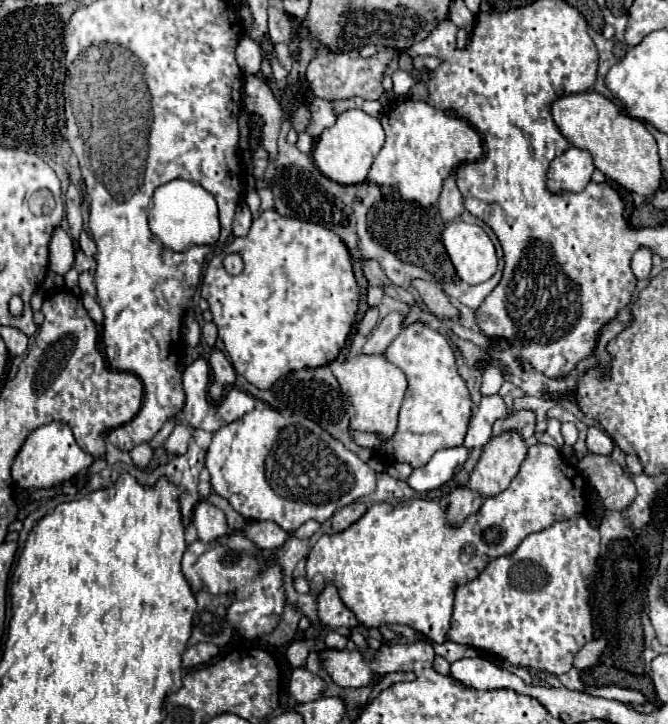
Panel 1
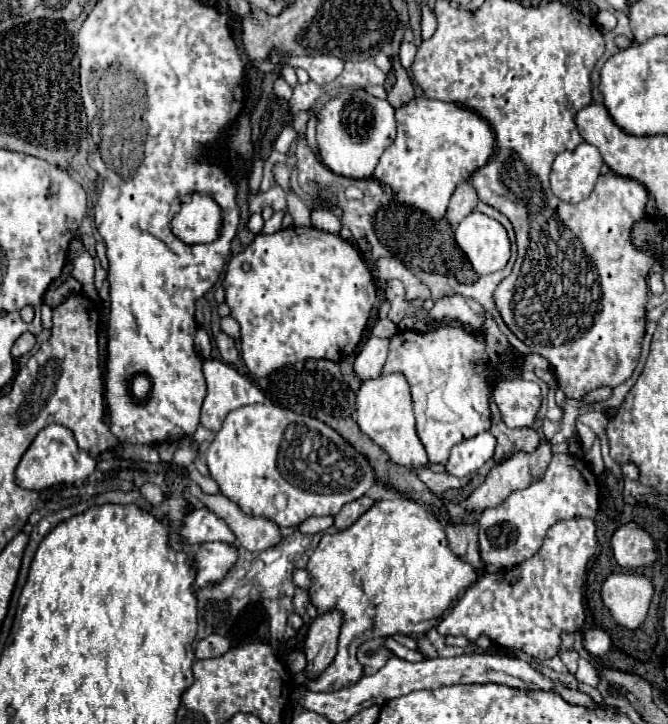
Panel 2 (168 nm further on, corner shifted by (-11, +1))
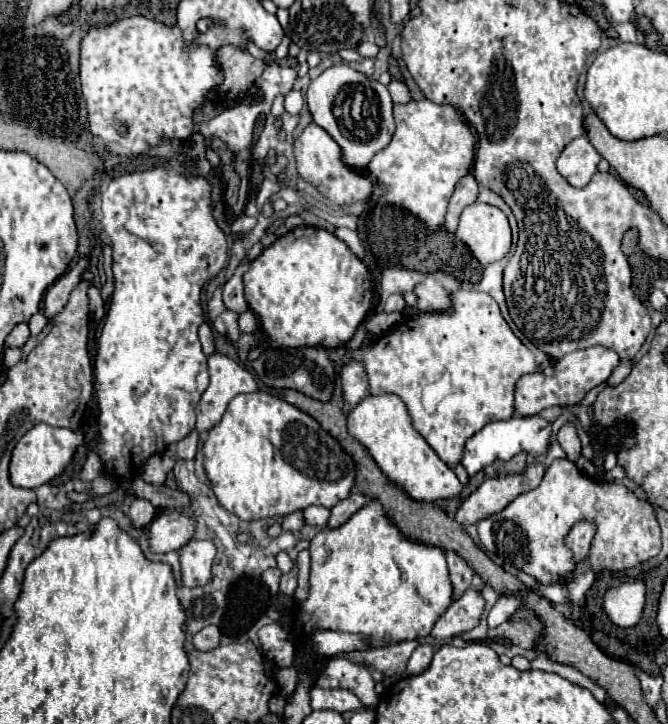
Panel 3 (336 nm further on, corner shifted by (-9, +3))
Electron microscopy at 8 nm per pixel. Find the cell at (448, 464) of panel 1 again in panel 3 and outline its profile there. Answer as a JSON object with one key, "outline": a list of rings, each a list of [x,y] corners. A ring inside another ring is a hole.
{"outline":[[[511,416],[509,420],[495,420],[485,424],[475,436],[471,436],[465,444],[465,456],[461,464],[467,468],[469,476],[475,476],[479,470],[483,470],[487,464],[493,464],[495,460],[511,460],[519,452],[527,452],[529,456],[543,456],[549,450],[551,440],[551,422],[541,416]]]}

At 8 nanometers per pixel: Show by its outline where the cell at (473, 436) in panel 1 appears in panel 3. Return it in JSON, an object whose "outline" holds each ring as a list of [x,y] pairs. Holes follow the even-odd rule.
{"outline":[[[591,346],[591,348],[575,350],[575,352],[567,354],[567,358],[561,358],[557,362],[557,372],[553,372],[553,376],[547,376],[543,372],[523,376],[515,386],[515,410],[521,416],[533,416],[551,406],[577,404],[585,398],[585,394],[591,388],[605,382],[617,364],[619,364],[619,356],[611,348]]]}

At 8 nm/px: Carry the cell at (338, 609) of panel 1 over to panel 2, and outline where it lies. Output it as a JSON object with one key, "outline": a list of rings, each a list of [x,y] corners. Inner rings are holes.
{"outline":[[[333,608],[325,614],[319,614],[307,634],[305,640],[305,656],[307,656],[307,676],[317,676],[323,672],[337,654],[337,638],[343,624],[343,612]]]}

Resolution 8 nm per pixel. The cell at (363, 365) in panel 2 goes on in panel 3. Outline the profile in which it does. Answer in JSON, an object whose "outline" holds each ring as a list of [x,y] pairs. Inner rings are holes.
{"outline":[[[351,362],[341,372],[343,412],[349,414],[367,396],[367,376],[361,362]]]}

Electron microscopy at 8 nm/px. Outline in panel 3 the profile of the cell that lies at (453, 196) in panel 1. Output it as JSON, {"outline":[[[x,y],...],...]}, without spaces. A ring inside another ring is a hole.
{"outline":[[[473,174],[463,176],[455,188],[455,194],[449,200],[449,210],[447,210],[447,218],[445,218],[445,228],[449,232],[457,230],[457,222],[459,222],[463,208],[473,204],[477,200],[477,194],[479,194],[479,184],[473,178]]]}

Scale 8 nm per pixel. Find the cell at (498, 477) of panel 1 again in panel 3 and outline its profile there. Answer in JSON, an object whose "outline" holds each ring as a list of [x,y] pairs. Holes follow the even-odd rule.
{"outline":[[[533,462],[521,474],[501,476],[501,478],[487,478],[457,510],[455,520],[461,526],[477,524],[483,518],[489,518],[501,512],[507,504],[511,504],[519,494],[529,492],[539,486],[543,478],[543,464]]]}

